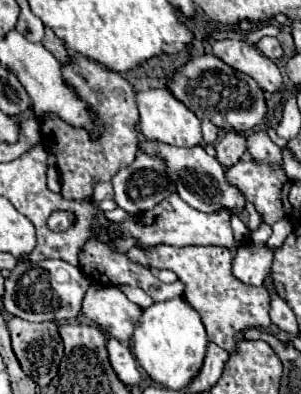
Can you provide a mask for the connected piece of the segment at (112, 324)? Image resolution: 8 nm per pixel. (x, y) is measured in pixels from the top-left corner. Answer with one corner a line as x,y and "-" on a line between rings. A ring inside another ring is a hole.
91,282
83,300
83,314
107,330
113,338
127,342
143,310
133,304
117,286

